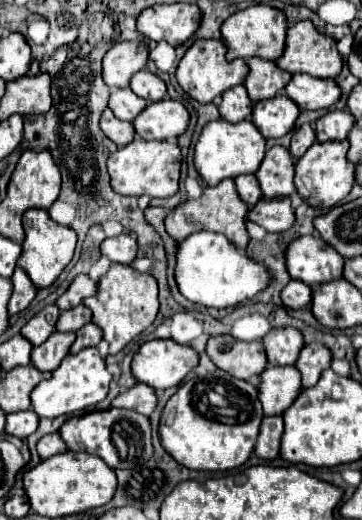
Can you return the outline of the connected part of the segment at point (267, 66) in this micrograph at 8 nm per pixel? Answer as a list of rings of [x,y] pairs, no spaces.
[[[258,56],[250,58],[248,66],[250,66],[250,74],[248,74],[244,86],[246,86],[252,102],[276,96],[278,92],[282,92],[286,88],[286,84],[292,78],[292,74],[280,70],[276,66],[276,62],[258,60]]]

